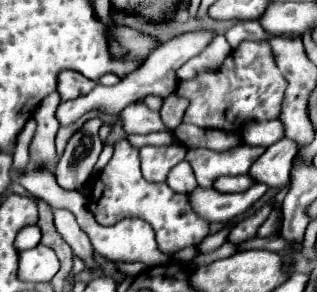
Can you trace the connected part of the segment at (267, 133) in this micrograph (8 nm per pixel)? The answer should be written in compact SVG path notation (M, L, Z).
M268 120L264 124L248 124L248 128L244 128L242 138L246 144L268 148L282 138L282 124L278 120Z

